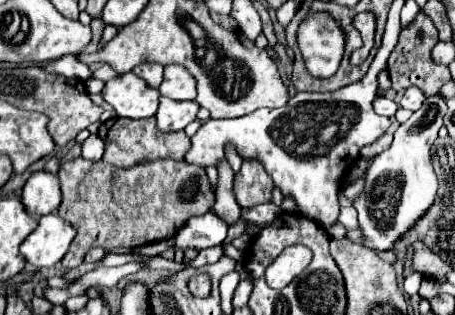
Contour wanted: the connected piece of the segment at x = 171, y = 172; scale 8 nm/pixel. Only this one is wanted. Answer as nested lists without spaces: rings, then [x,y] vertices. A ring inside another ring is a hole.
[[[77,157],[61,165],[59,179],[61,179],[63,201],[57,209],[57,215],[77,231],[67,255],[61,259],[61,265],[65,269],[81,265],[87,251],[93,247],[101,247],[105,251],[113,251],[119,247],[133,249],[163,239],[171,239],[187,223],[189,217],[203,215],[211,211],[215,205],[215,191],[211,189],[207,175],[191,175],[191,165],[185,161],[163,159],[163,161],[151,161],[147,165],[137,165],[131,169],[115,169],[113,165],[107,165],[103,161],[91,163],[85,161],[83,157]]]

